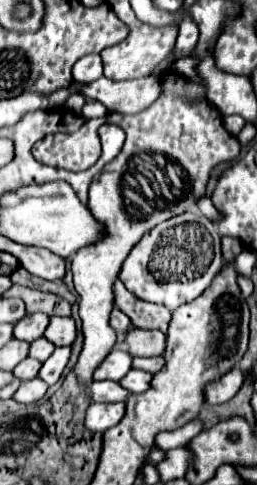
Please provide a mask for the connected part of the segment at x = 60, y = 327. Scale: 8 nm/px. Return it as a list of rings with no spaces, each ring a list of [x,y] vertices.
[[[53,316],[43,332],[43,336],[53,346],[71,346],[75,340],[75,322],[73,318],[57,318]]]

